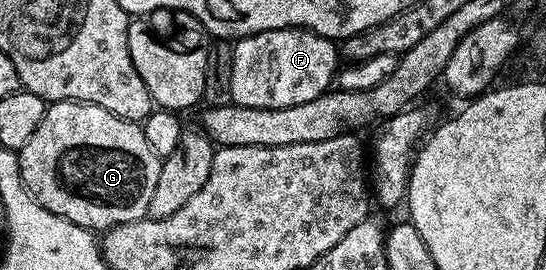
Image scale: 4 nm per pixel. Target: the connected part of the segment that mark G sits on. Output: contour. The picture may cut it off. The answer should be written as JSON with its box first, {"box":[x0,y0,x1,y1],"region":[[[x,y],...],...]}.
{"box":[18,101,161,231],"region":[[[54,101],[44,110],[42,123],[18,151],[20,180],[36,201],[54,215],[70,219],[83,229],[107,231],[114,225],[141,220],[158,187],[161,158],[146,143],[143,128],[86,101]]]}

